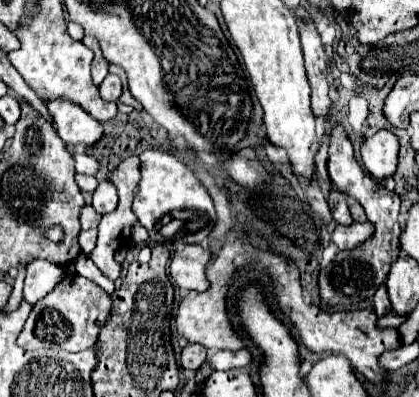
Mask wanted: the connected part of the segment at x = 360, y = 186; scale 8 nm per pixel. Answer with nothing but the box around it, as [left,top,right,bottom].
[319,125,401,307]

